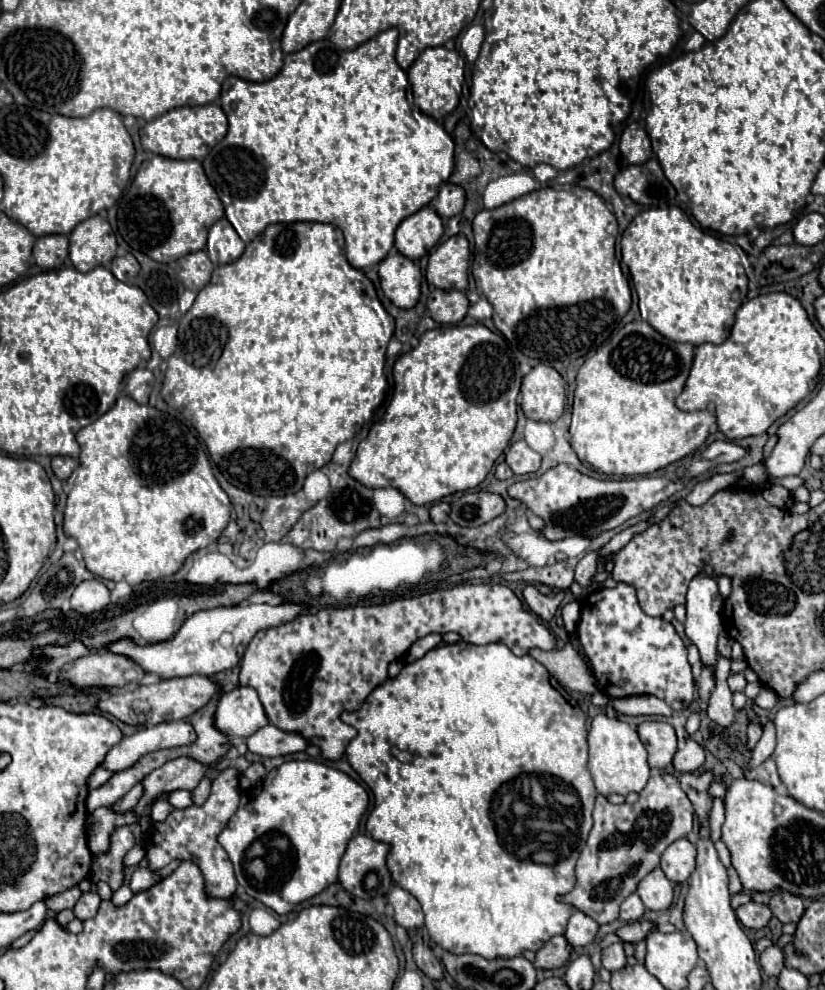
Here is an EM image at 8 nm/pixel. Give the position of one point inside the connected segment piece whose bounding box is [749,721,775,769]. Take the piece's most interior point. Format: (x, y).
(765, 745)

